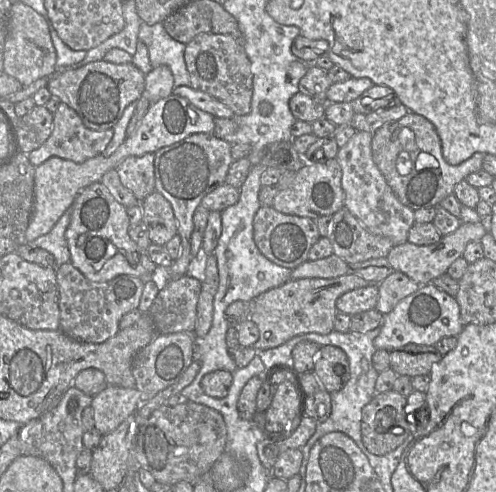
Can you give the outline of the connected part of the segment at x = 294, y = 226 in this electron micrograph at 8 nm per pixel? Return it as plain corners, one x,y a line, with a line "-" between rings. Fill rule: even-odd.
261,206
253,220
253,237
259,251
273,263
294,269
308,260
308,253
321,237
316,220
283,214
272,206

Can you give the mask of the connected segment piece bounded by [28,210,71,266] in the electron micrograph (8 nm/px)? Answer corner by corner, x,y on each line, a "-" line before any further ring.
70,210
66,211
47,234
28,243
31,247
41,248
51,253
55,259
55,266
70,261
70,252
65,239
70,216

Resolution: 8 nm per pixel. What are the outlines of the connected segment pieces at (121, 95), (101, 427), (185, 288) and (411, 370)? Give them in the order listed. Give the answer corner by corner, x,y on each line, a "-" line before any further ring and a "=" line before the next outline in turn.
100,61
90,62
80,68
58,68
46,86
53,97
72,108
88,129
104,131
113,129
125,108
137,102
145,90
145,74
132,62
114,64
=
107,385
92,397
95,429
106,435
114,431
125,419
133,416
141,405
140,393
136,388
=
191,275
161,282
148,310
157,334
193,333
202,282
=
407,344
389,352
390,367
397,375
414,377
430,374
434,363
441,360
442,354
435,346

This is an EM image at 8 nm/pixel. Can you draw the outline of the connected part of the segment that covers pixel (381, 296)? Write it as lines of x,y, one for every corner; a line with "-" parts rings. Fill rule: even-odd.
394,271
378,284
378,300
375,309
388,314
399,301
415,292
420,285
405,274

